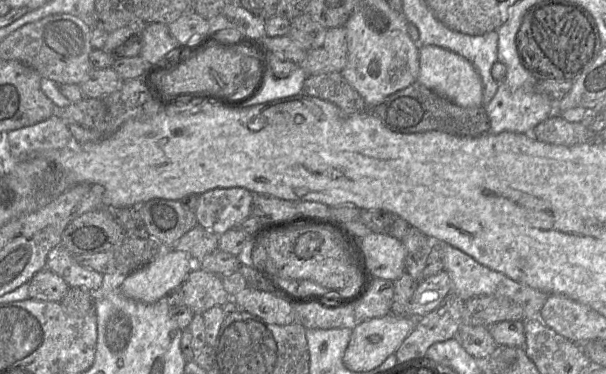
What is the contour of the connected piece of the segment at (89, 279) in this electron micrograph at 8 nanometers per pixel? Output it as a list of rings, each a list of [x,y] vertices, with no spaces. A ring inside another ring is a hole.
[[[61,243],[49,252],[46,268],[60,276],[69,287],[85,287],[95,294],[104,281],[102,274],[80,266]]]

